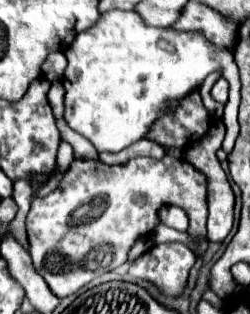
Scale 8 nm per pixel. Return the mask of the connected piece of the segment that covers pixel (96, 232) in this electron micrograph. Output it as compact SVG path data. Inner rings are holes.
M164 156L162 160L134 158L122 166L108 166L100 160L74 160L56 190L52 190L44 198L32 200L26 218L26 230L34 268L44 276L46 284L58 298L76 294L94 278L124 264L128 250L136 242L136 238L148 236L160 222L157 212L162 204L184 208L190 218L190 238L206 240L206 184L208 182L202 172L198 172L186 160L174 156Z

